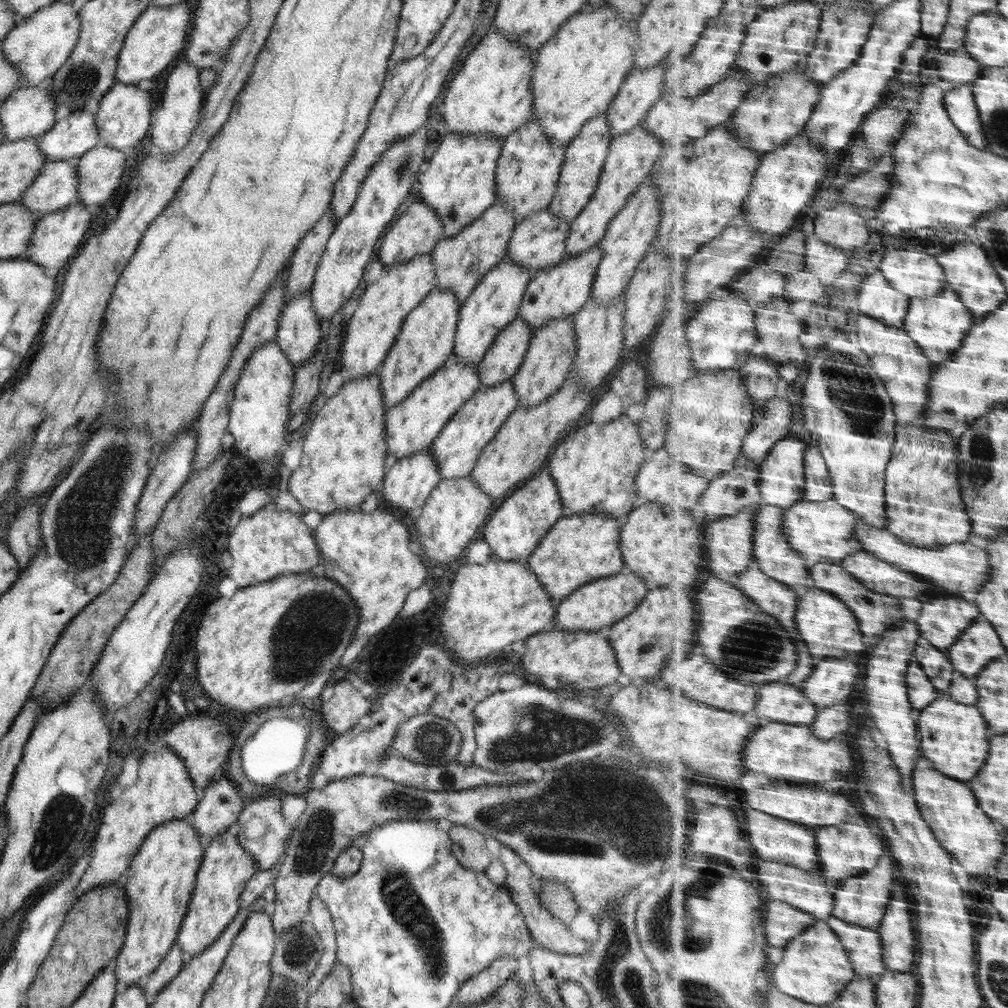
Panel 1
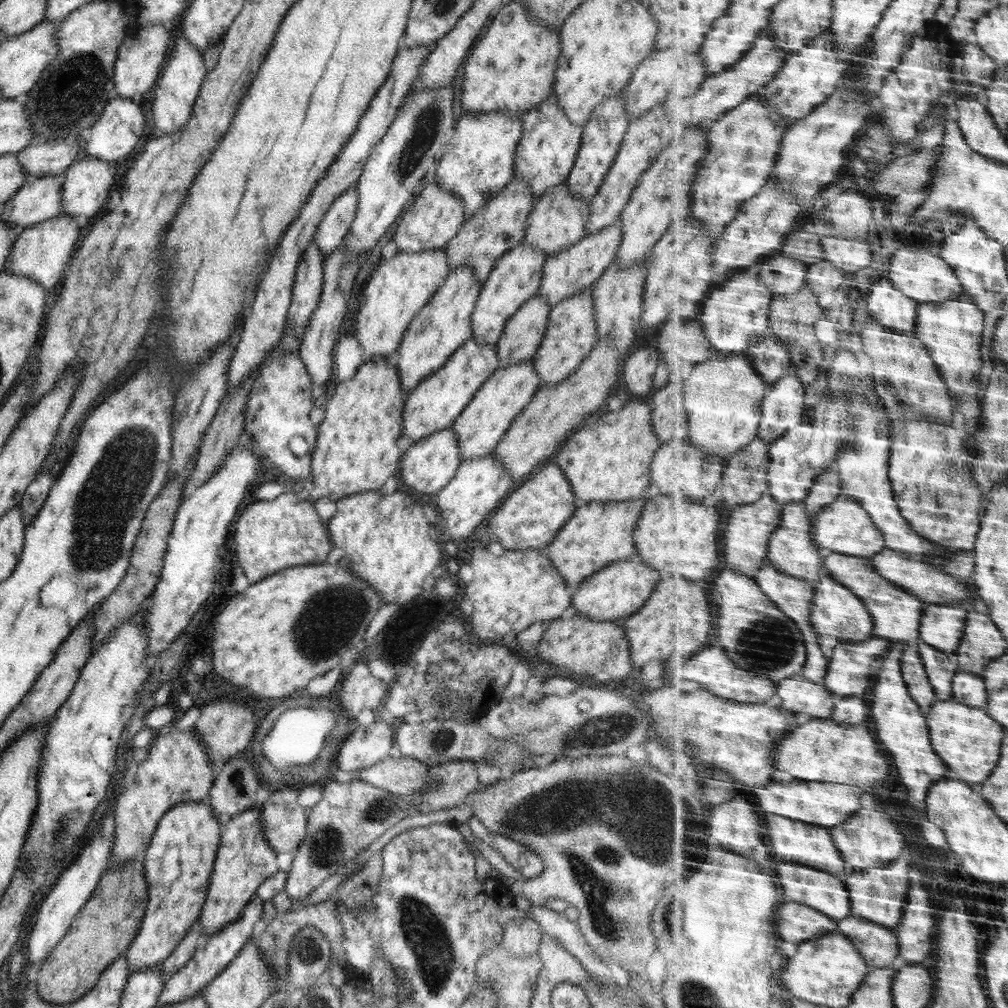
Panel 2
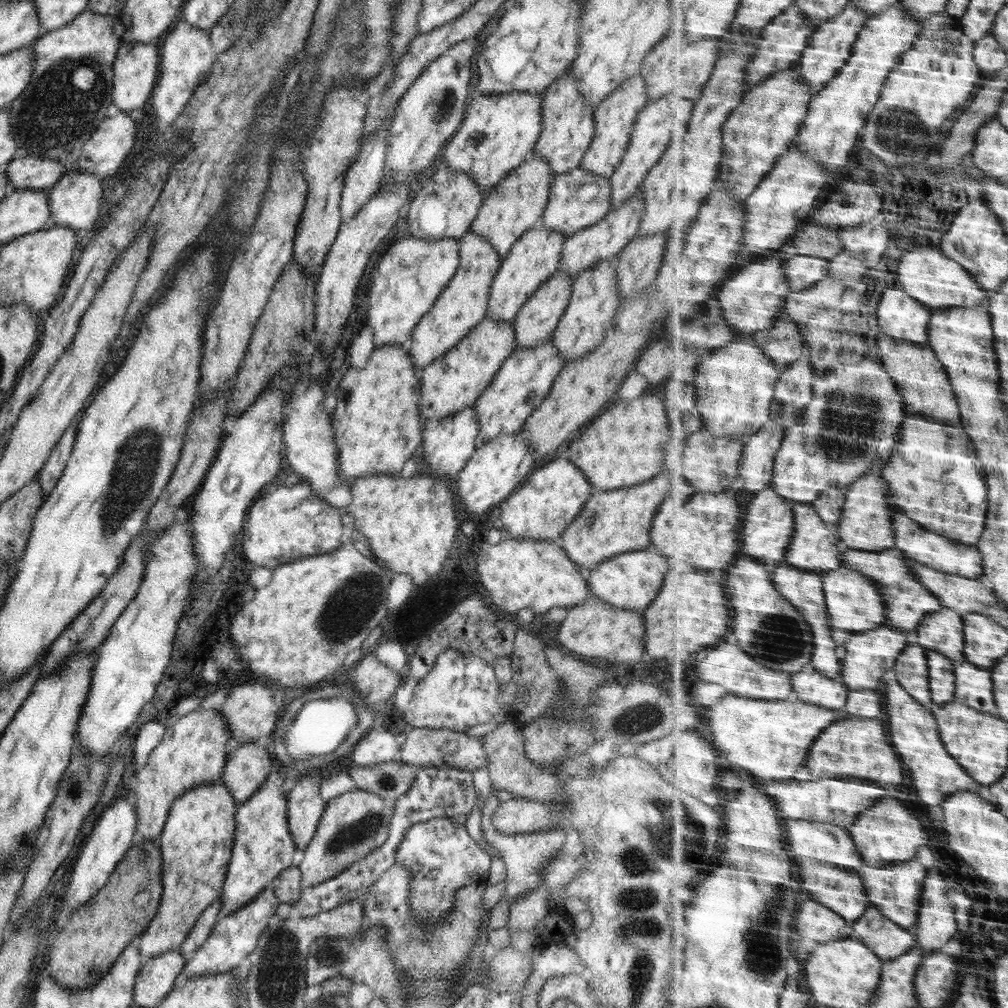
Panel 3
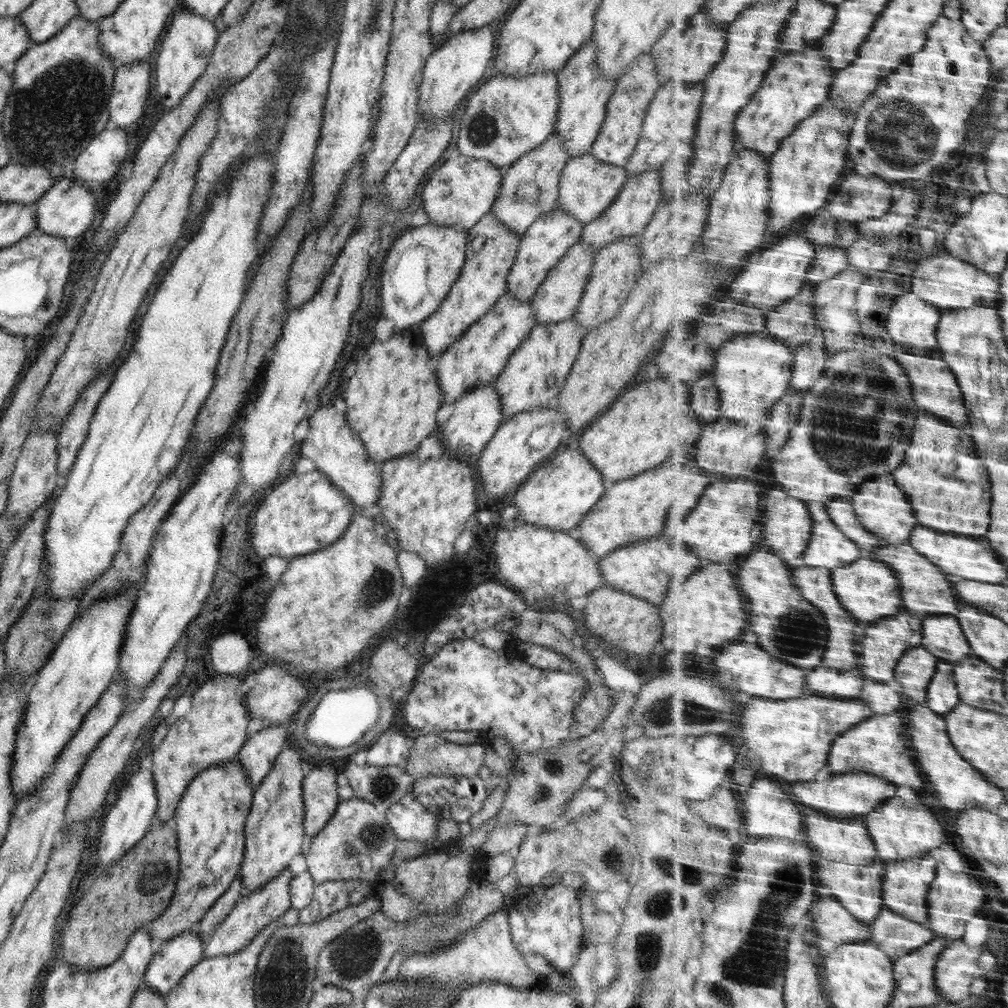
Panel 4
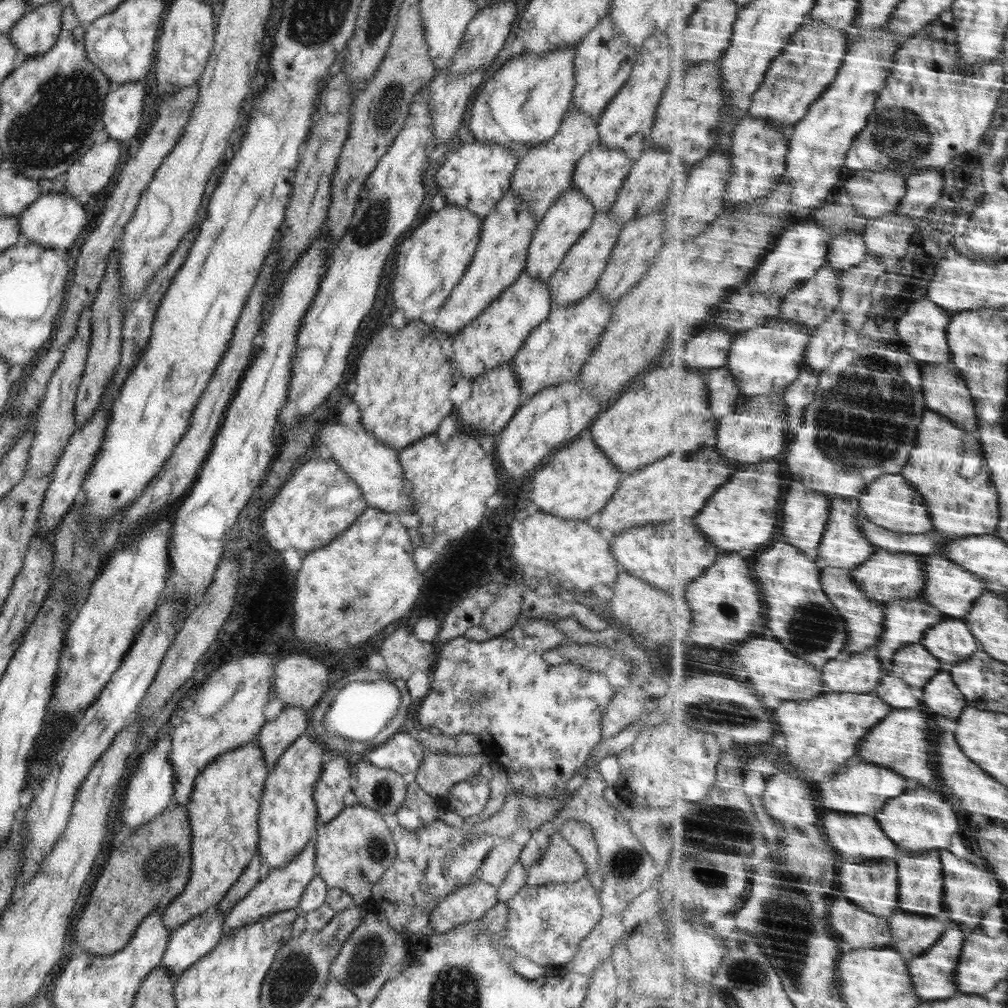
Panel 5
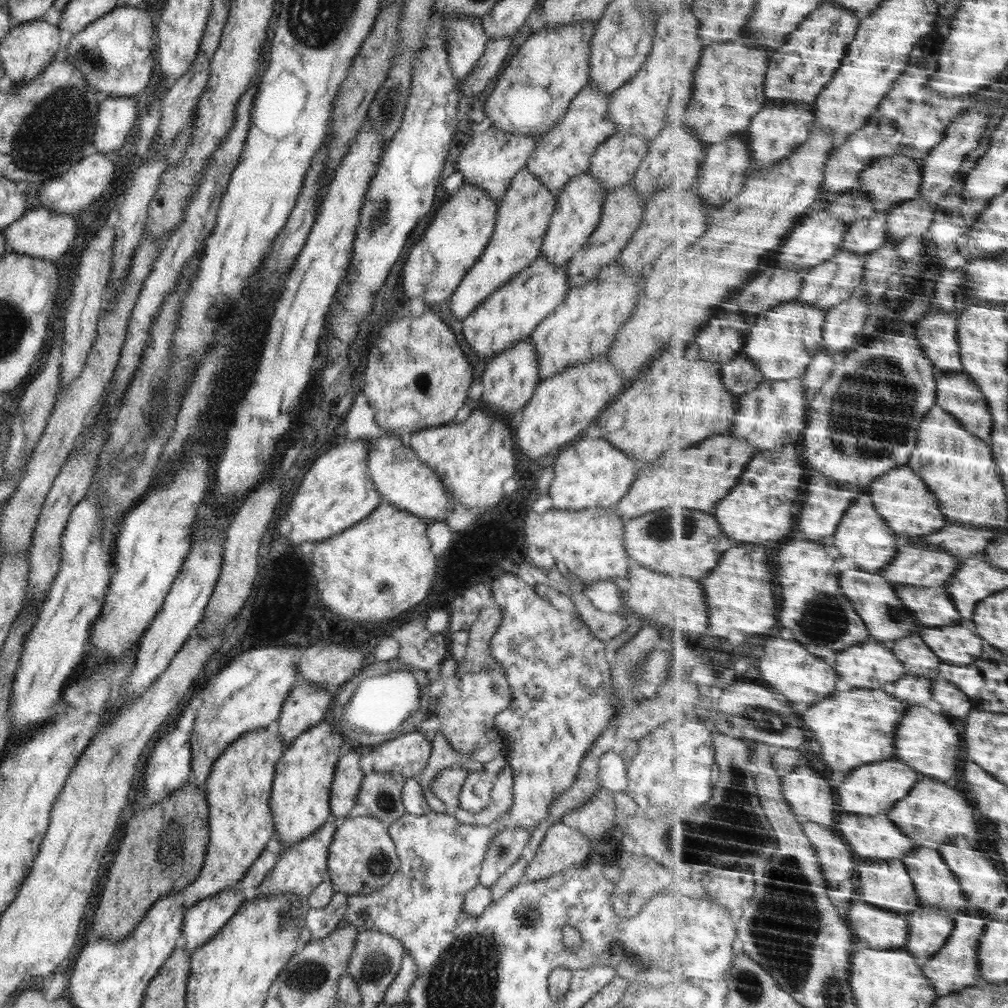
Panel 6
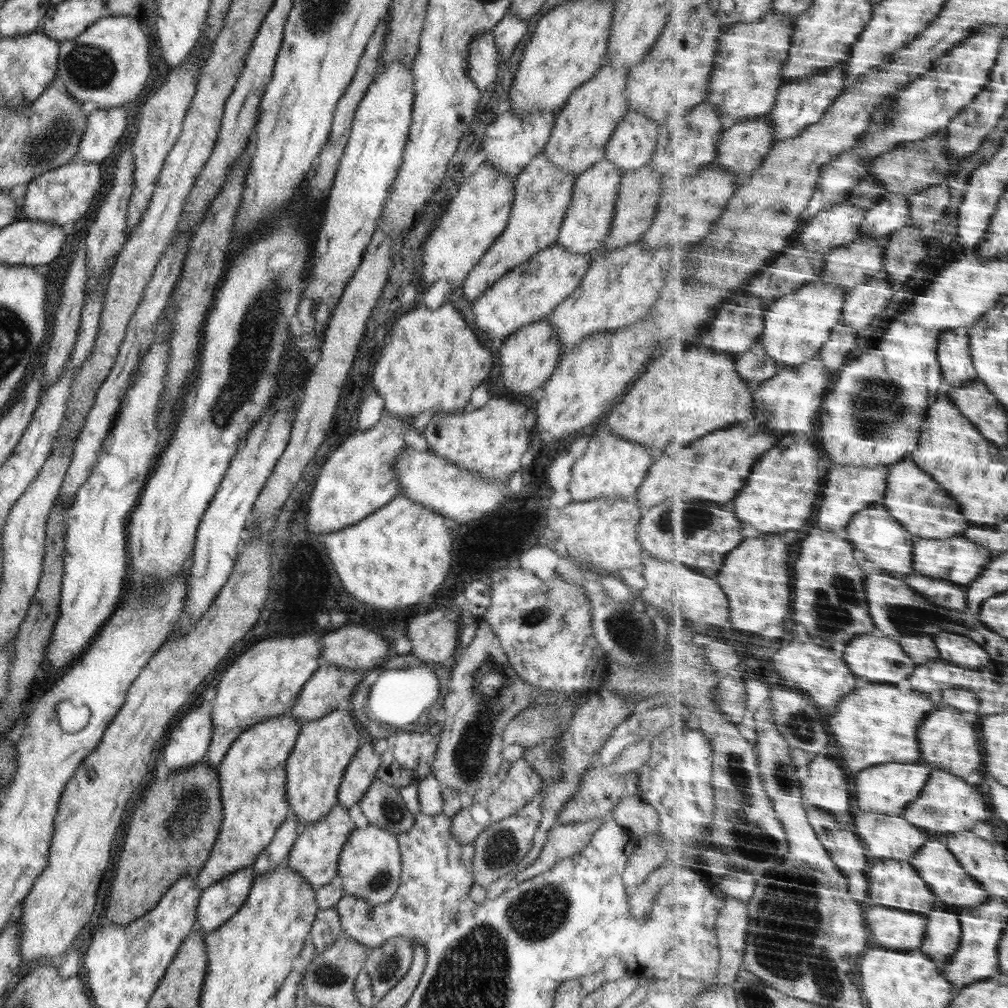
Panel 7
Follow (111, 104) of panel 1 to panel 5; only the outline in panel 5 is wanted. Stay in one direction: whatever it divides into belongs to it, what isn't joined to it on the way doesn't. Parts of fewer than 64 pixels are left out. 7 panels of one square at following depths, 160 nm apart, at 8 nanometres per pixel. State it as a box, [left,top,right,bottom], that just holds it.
[65,139,122,200]

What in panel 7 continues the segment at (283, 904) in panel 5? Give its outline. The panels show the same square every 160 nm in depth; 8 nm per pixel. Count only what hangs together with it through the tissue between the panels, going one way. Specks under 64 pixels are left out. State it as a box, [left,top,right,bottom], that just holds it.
[285,805,356,891]

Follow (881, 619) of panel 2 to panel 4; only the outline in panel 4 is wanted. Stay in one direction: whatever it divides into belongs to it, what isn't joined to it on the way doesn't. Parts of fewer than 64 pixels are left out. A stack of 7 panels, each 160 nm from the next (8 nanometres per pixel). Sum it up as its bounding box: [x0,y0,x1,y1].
[874,542,961,618]

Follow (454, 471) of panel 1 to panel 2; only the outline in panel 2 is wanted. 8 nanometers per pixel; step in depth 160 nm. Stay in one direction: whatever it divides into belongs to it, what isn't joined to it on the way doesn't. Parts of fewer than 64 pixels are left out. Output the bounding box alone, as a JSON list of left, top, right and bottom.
[451,360,541,460]

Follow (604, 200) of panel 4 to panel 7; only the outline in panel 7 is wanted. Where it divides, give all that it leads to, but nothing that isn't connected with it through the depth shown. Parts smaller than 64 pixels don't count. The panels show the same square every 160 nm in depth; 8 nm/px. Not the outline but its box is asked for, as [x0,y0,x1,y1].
[605,111,660,172]

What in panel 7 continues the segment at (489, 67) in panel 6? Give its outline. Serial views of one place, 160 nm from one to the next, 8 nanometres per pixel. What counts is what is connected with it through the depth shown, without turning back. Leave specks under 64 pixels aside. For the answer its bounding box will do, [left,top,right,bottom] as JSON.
[491,11,528,63]

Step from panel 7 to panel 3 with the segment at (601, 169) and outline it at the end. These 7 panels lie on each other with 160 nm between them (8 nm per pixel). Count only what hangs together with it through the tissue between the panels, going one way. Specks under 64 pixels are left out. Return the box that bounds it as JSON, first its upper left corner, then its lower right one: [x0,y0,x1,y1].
[485,225,567,322]

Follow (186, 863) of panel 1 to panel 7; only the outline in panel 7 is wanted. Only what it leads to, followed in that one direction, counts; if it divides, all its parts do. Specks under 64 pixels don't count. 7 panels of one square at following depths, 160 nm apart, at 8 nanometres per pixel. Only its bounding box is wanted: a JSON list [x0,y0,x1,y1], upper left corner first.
[197,713,301,888]

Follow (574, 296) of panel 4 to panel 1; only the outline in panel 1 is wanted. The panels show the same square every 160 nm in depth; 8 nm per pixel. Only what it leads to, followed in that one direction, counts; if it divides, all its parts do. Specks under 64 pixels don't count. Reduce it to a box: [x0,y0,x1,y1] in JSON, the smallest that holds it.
[477,316,534,387]

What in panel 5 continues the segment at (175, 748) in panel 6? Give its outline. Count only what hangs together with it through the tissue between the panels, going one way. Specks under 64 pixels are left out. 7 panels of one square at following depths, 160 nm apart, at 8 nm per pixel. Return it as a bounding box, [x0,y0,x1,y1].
[120,752,174,830]

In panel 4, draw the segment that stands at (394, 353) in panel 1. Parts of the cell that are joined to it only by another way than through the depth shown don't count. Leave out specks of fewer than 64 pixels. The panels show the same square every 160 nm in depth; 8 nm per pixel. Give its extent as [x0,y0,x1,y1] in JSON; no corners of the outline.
[419,212,521,356]

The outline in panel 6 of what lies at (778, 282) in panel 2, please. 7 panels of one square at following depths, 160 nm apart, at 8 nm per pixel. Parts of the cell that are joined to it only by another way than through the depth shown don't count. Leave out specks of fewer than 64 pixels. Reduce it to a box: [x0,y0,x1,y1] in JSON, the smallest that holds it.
[843,210,889,255]

